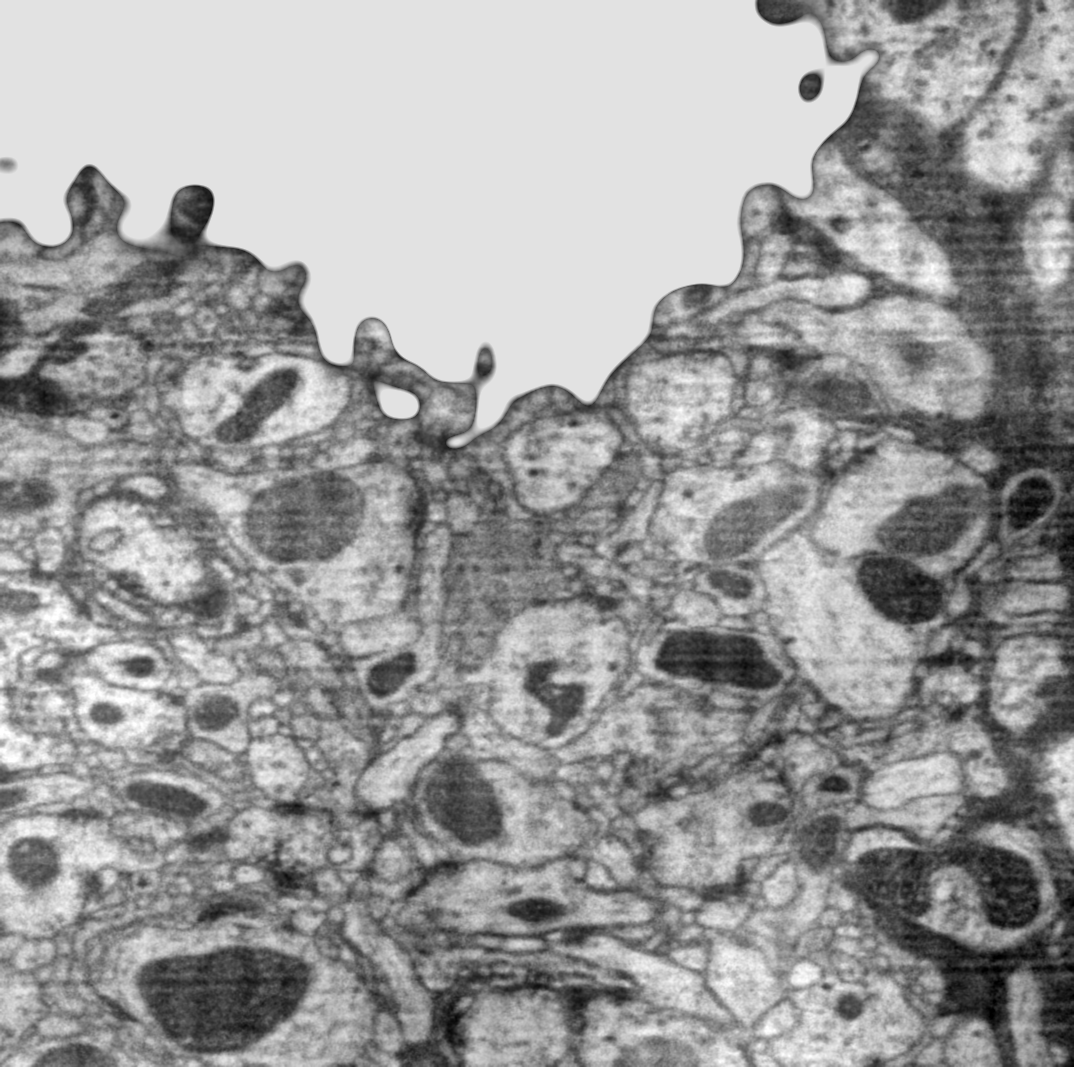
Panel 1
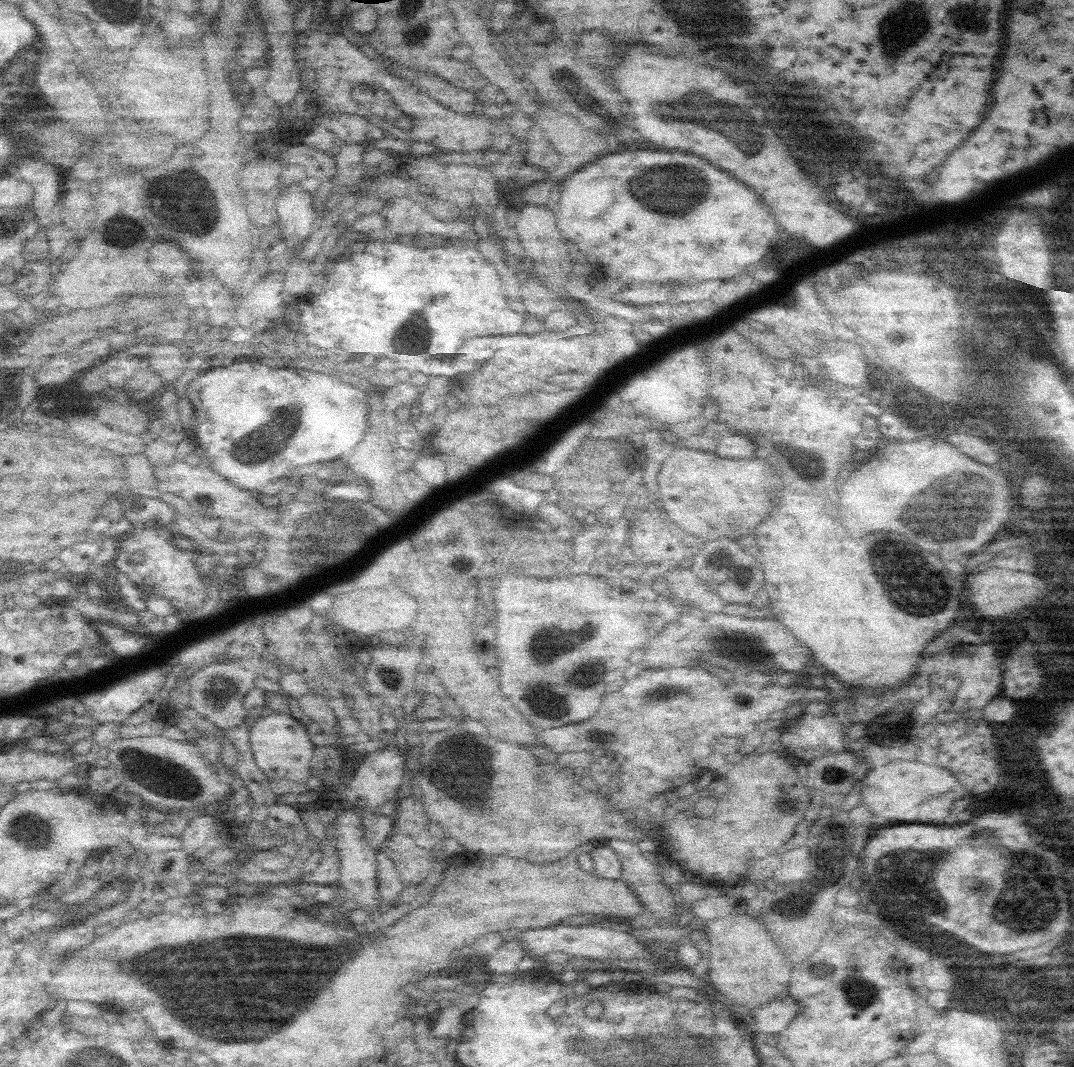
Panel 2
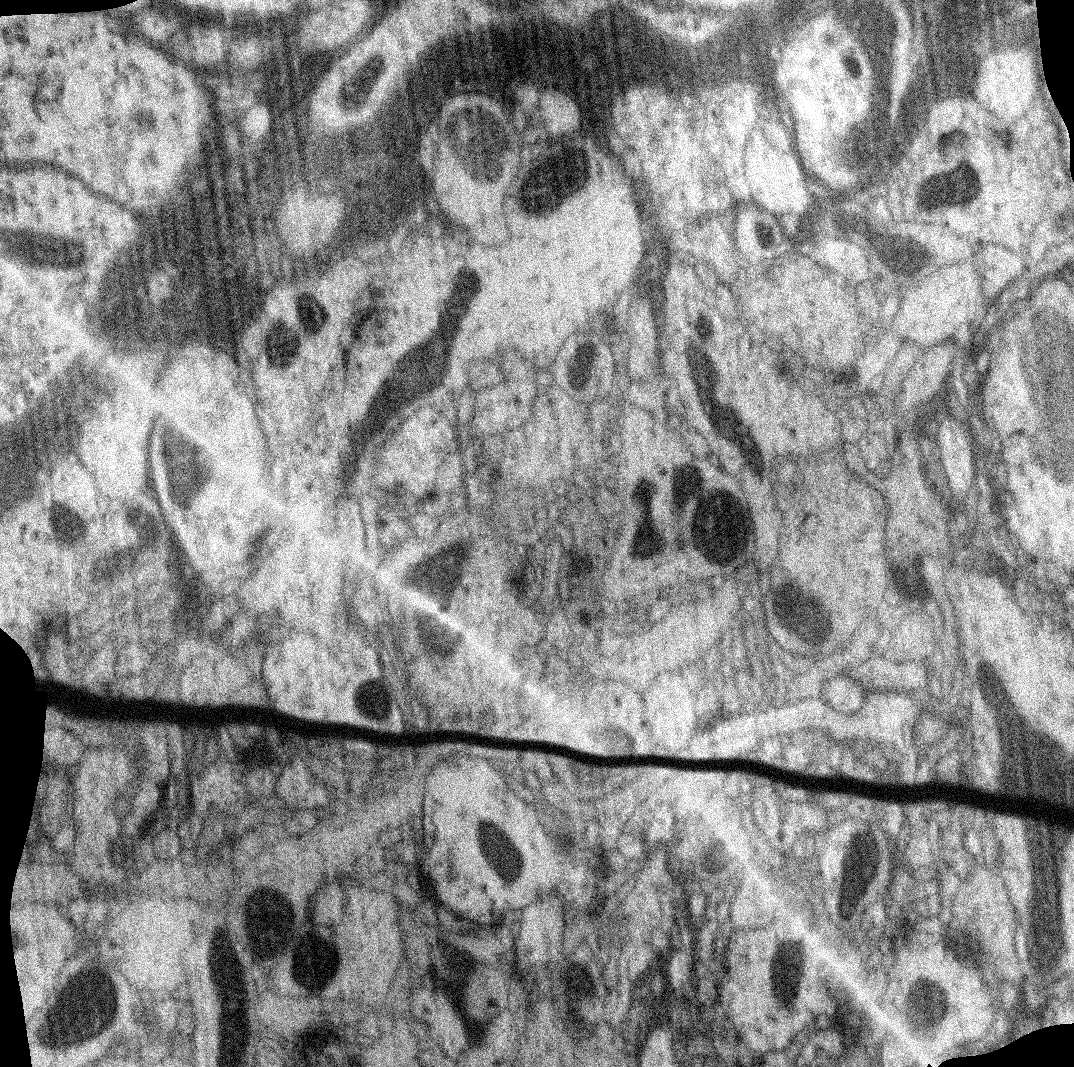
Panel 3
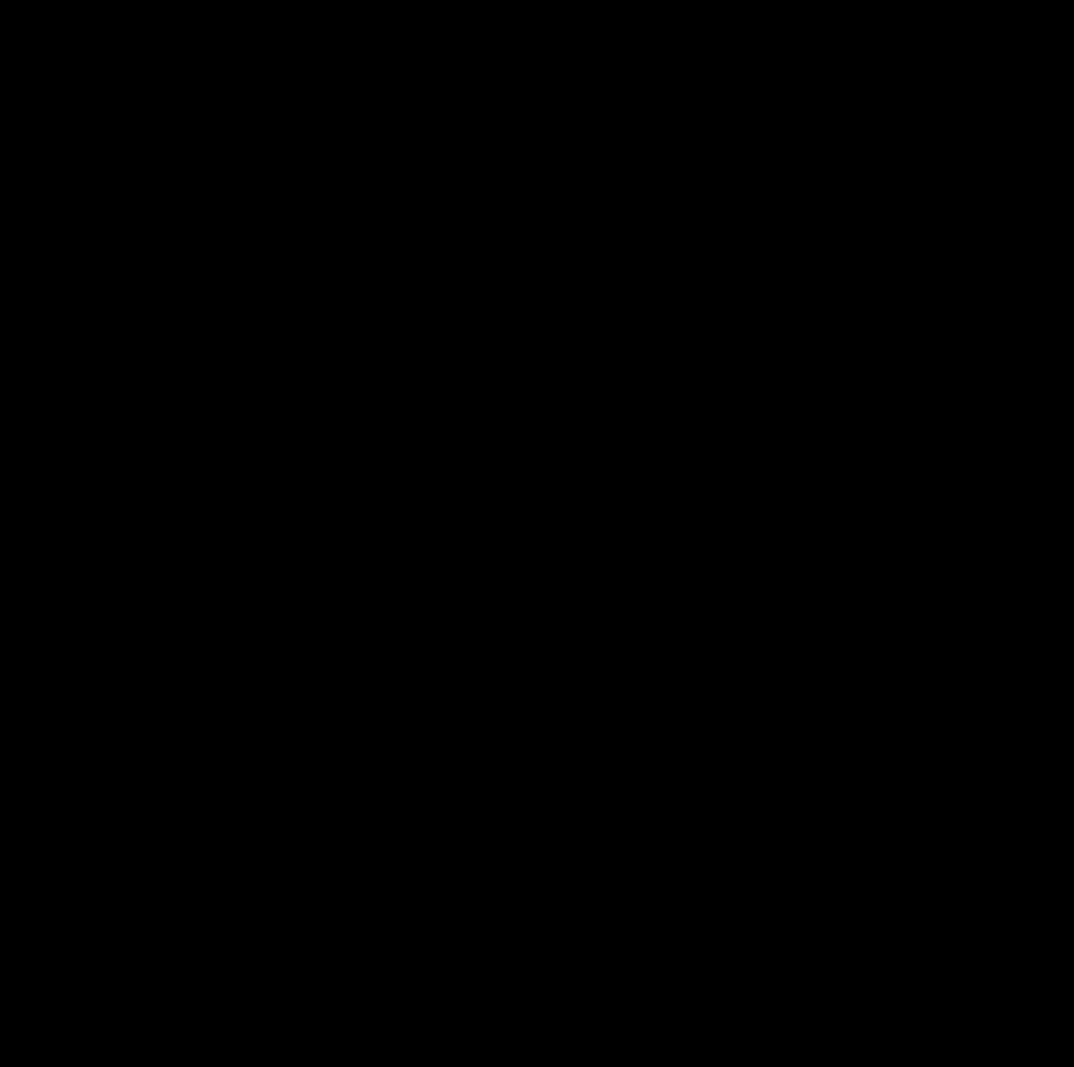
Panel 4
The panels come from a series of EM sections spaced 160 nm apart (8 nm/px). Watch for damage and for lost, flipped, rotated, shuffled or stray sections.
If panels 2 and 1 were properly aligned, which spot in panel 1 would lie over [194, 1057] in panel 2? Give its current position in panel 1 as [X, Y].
[180, 1064]

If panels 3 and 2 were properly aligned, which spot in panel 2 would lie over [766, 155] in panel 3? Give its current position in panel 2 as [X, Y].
[906, 790]

